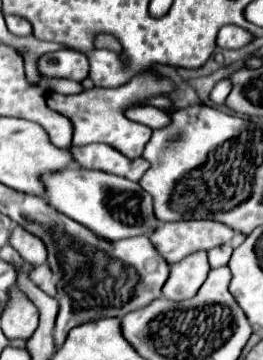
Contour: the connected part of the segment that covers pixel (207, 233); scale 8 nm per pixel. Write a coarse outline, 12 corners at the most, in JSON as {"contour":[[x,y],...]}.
{"contour":[[214,221],[162,223],[150,235],[168,265],[234,237]]}

